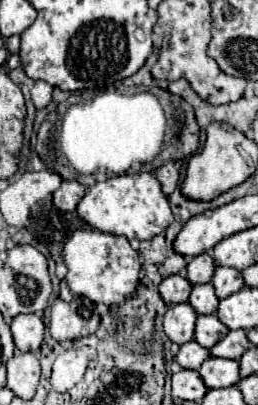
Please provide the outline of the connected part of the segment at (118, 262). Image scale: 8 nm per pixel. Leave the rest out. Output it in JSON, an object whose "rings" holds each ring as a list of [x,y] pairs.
{"rings":[[[77,230],[63,248],[63,260],[69,268],[65,280],[75,296],[85,296],[95,304],[119,306],[137,292],[141,262],[137,250],[131,248],[125,236],[103,234],[99,230]]]}

